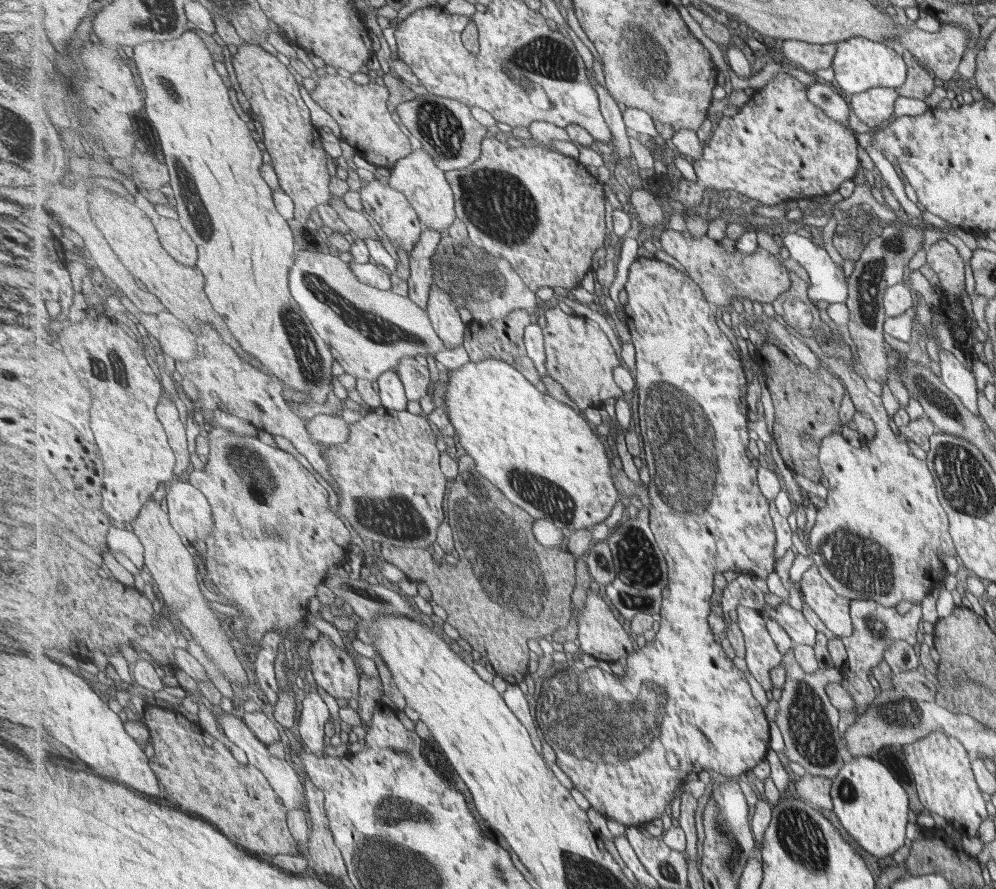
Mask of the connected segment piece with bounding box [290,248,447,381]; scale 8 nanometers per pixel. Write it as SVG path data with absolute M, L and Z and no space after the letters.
M298 248L295 260L294 268L290 269L290 282L296 300L302 302L302 308L314 316L314 326L331 346L335 360L356 379L378 381L386 372L397 368L407 357L423 359L447 349L446 342L437 334L428 309L393 290L382 290L362 282L354 273L352 264L344 262L341 255L334 256Z

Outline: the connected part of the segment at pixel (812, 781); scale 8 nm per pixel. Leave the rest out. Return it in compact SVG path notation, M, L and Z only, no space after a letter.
M807 772L807 774L796 782L796 788L798 794L800 794L802 798L809 800L810 804L834 811L834 784L835 779L825 776L814 776L813 774Z

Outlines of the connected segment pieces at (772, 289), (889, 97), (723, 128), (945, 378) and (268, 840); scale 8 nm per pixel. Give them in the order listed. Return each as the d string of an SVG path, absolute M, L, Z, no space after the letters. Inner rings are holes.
M666 227L660 236L664 251L676 258L689 274L698 281L711 303L718 306L730 306L734 300L751 299L766 304L776 302L780 294L792 288L790 270L781 257L767 248L758 247L754 253L744 253L737 246L735 252L730 252L720 240L714 240L708 235L694 236L692 232L680 232Z
M878 87L870 89L869 91L858 93L855 95L849 96L849 101L851 107L860 115L861 119L864 119L871 127L874 129L884 120L893 118L893 112L896 108L898 96L897 88L888 88L888 87Z
M780 71L746 103L742 110L733 116L724 116L724 121L716 130L710 144L704 146L703 157L692 161L698 175L696 182L682 176L674 185L669 176L655 174L649 183L660 204L666 207L670 200L680 201L684 208L692 209L704 204L704 194L710 188L735 190L748 195L766 205L776 205L791 199L806 202L816 196L838 193L846 180L854 180L860 172L860 144L856 131L846 123L834 119L832 113L816 105L808 95L809 85L792 74Z
M939 350L938 356L940 357L941 382L957 398L960 398L966 409L976 416L980 416L977 404L978 388L973 372L967 370L948 350Z
M147 705L143 721L147 723L158 752L152 758L152 766L162 786L178 802L178 806L182 806L182 810L200 814L212 825L216 825L234 843L252 854L265 853L274 857L278 854L289 855L294 852L296 837L289 826L290 809L261 769L250 762L247 764L238 762L238 756L234 756L234 752L224 742L218 740L218 736L210 735L206 728L194 723L194 720L188 720L176 710Z

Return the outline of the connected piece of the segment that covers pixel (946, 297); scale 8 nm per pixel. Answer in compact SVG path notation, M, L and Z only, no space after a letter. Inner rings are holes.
M946 239L938 240L926 251L926 265L938 276L944 294L940 295L940 306L932 307L935 316L940 316L952 332L962 326L964 318L963 293L965 263L956 247Z

